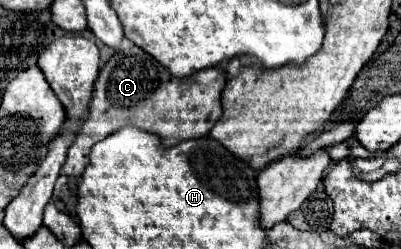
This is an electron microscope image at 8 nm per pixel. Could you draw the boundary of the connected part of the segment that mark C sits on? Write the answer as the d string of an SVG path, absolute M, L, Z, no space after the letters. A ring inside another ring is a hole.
M138 46L130 48L128 52L116 52L100 70L90 102L90 116L82 124L74 144L68 150L62 176L78 178L88 164L92 146L128 124L158 134L166 146L208 136L208 132L222 116L220 96L224 86L226 72L222 68L208 68L186 78L174 78L158 60L154 60Z

